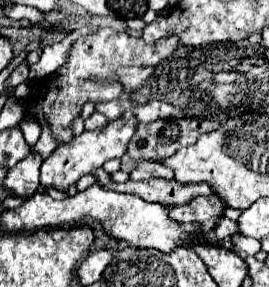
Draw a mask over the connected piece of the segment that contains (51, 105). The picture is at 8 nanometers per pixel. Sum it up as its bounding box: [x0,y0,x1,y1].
[35,29,179,143]

